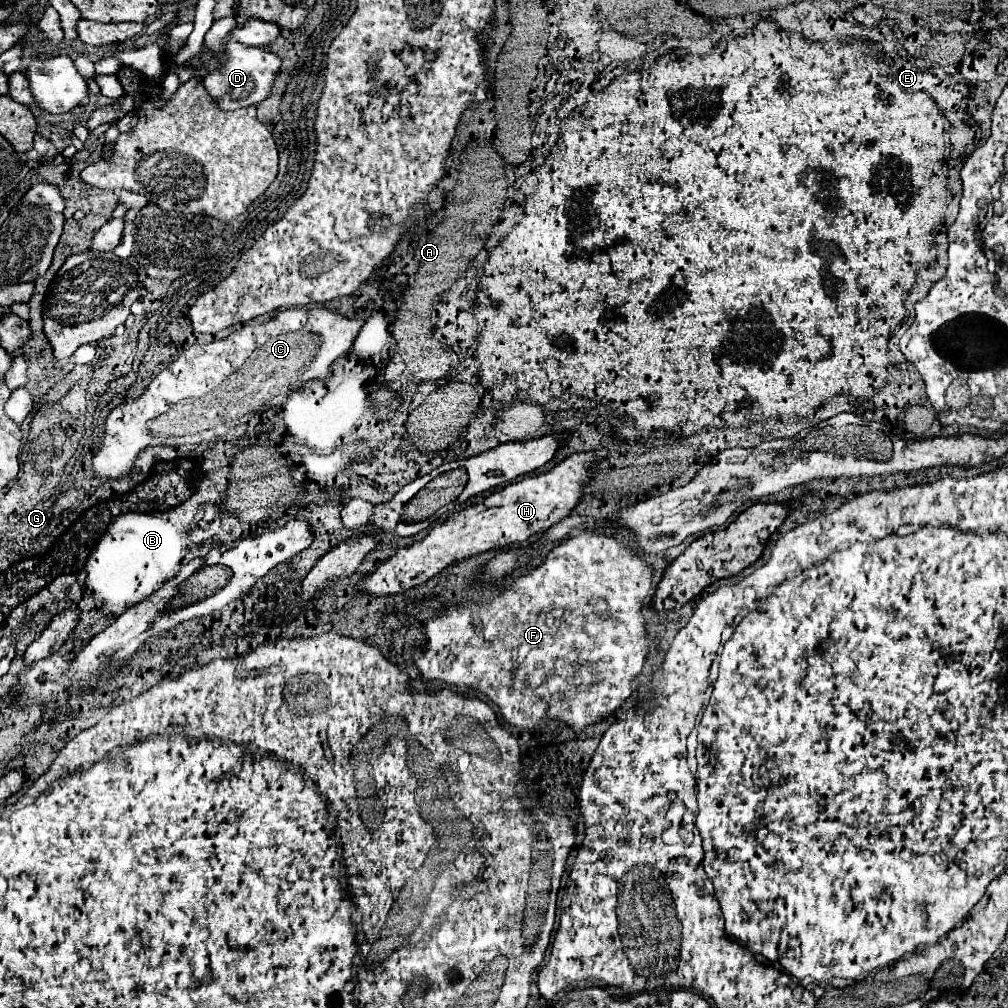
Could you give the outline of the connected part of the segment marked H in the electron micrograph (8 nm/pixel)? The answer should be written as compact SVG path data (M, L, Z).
M599 450L597 454L573 454L571 458L565 458L545 474L527 476L519 482L511 482L505 488L487 496L483 502L467 506L461 512L455 512L445 524L435 526L427 538L415 542L413 546L397 550L397 554L383 562L371 576L359 580L359 592L367 592L373 596L403 592L423 584L455 560L491 548L501 548L511 542L525 542L535 534L543 534L547 528L557 524L563 516L567 516L573 510L573 506L581 498L581 482L587 480L585 472L589 464L605 456L605 450Z

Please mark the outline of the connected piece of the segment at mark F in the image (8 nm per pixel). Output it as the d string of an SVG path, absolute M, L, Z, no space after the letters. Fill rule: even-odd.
M583 532L579 536L567 538L565 542L557 544L539 568L535 568L523 578L517 578L515 584L505 594L495 598L491 604L471 606L471 608L449 606L449 610L441 610L439 616L429 620L425 626L425 642L421 646L421 652L415 654L415 664L421 670L423 680L427 682L439 680L459 692L465 692L465 688L481 692L483 696L487 696L491 702L495 702L501 708L501 714L509 724L515 724L519 728L537 728L543 724L543 720L551 718L551 720L565 722L579 734L587 724L593 724L601 720L603 716L611 714L633 694L631 680L633 676L641 674L641 668L643 668L643 662L649 650L647 640L645 640L645 618L641 616L641 606L645 604L645 596L649 594L651 576L653 576L653 570L637 554L633 554L625 542L615 540L611 536L595 534L595 532Z

